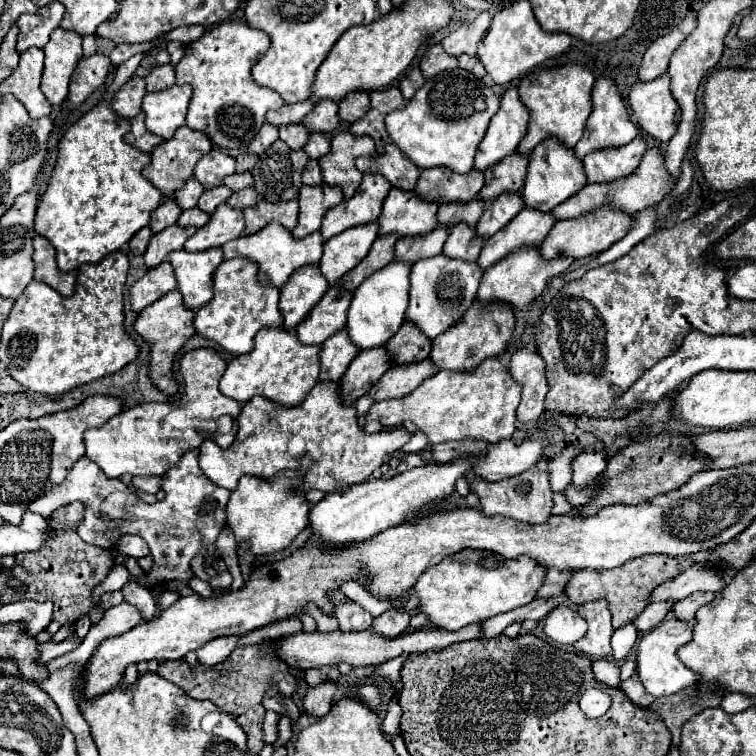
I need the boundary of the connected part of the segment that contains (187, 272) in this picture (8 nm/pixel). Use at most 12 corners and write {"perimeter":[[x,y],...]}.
{"perimeter":[[221,249],[175,251],[169,263],[187,309],[213,297]]}

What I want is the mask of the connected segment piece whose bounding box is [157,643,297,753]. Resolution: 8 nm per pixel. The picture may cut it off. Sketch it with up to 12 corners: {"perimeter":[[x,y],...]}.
{"perimeter":[[257,643],[215,667],[161,663],[157,673],[233,715],[247,747],[263,747],[261,703],[297,679]]}

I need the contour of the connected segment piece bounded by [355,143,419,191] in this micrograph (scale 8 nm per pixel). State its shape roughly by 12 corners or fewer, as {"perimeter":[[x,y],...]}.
{"perimeter":[[393,143],[383,155],[355,159],[361,173],[383,175],[393,187],[413,191],[419,169]]}

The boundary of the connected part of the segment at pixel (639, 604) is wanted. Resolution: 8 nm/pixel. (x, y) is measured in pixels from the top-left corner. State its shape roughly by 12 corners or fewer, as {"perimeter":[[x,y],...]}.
{"perimeter":[[667,555],[615,569],[579,569],[565,595],[575,605],[605,599],[621,629],[649,593],[679,573]]}

